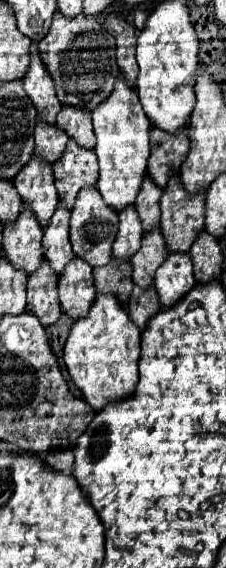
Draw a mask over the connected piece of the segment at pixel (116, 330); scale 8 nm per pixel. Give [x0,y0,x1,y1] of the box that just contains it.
[63,295,141,411]

